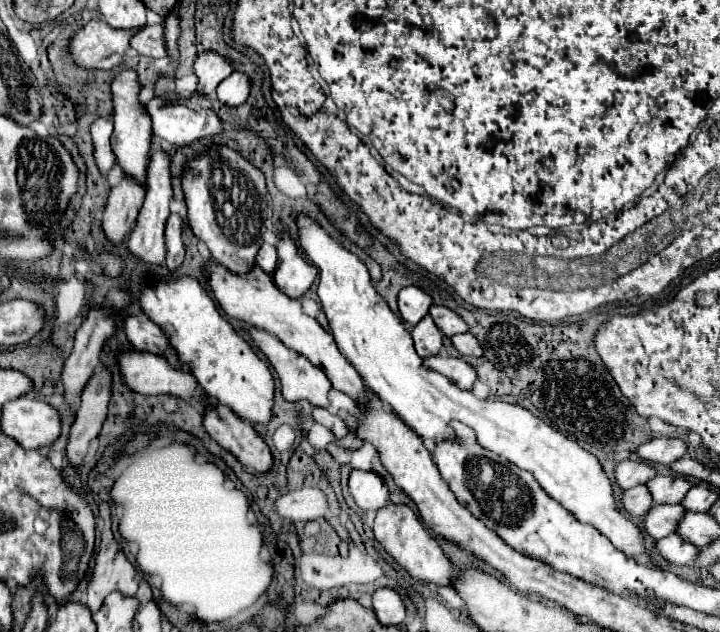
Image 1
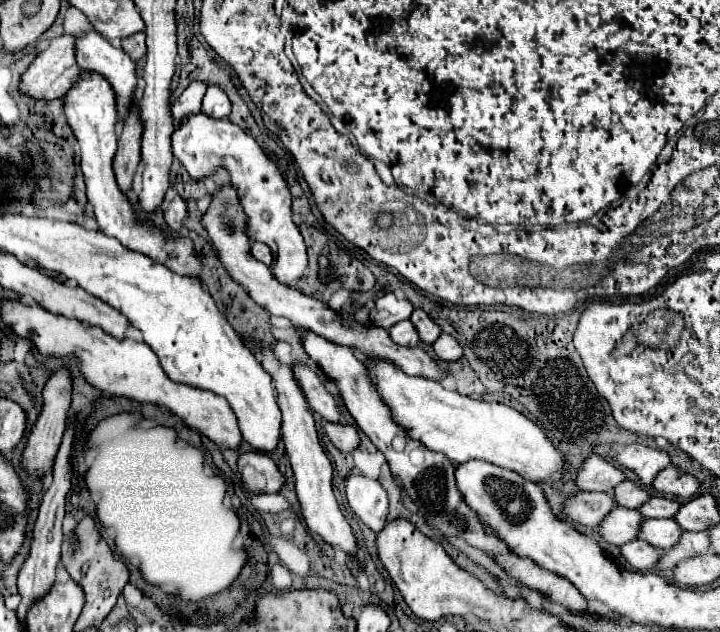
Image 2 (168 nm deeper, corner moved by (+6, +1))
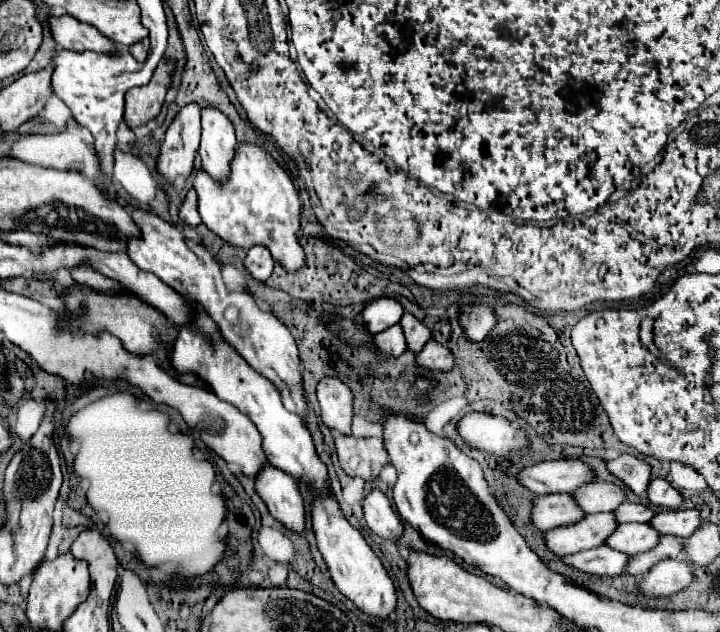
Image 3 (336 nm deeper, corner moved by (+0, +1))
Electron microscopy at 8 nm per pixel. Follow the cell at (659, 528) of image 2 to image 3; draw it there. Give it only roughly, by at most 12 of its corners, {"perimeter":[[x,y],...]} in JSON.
{"perimeter":[[624,523],[606,545],[628,555],[652,549],[660,535],[648,523]]}

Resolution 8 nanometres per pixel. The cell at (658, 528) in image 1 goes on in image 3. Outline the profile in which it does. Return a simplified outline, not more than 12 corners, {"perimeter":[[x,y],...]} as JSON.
{"perimeter":[[612,513],[544,533],[550,553],[564,557],[602,545],[618,527]]}

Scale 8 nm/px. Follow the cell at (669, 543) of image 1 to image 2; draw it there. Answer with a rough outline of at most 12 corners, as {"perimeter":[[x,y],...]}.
{"perimeter":[[630,541],[622,557],[636,569],[656,567],[662,551],[646,541]]}

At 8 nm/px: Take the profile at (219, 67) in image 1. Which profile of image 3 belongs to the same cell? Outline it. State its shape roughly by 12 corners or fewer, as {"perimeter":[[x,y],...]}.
{"perimeter":[[190,103],[168,127],[156,171],[188,179],[200,143],[200,107]]}

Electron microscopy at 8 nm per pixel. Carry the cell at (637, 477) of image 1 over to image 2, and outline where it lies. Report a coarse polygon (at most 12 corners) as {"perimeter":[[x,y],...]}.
{"perimeter":[[598,455],[576,475],[582,491],[610,493],[626,475]]}

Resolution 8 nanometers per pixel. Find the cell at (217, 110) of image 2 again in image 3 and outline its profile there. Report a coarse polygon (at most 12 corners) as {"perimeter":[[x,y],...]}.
{"perimeter":[[202,109],[198,159],[202,171],[226,183],[236,135],[218,109]]}

